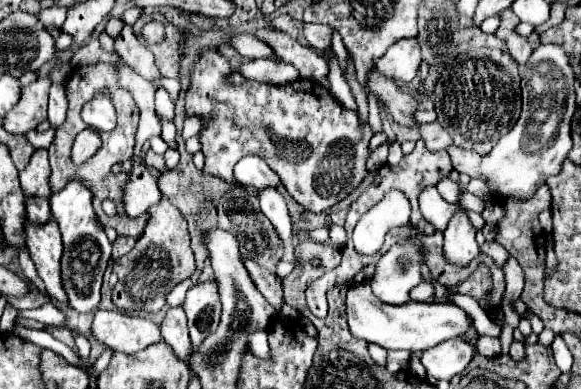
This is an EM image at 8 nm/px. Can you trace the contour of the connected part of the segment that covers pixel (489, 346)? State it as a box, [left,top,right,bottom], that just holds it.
[476,334,500,358]

